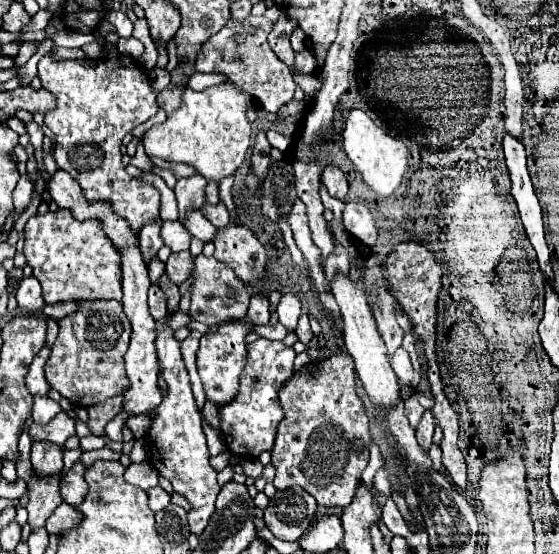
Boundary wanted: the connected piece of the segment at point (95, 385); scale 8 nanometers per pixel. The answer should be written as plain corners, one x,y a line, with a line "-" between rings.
81,301
79,311
59,321
59,335
45,365
49,385
77,407
117,397
127,385
123,355
129,347
129,335
131,327
119,301

